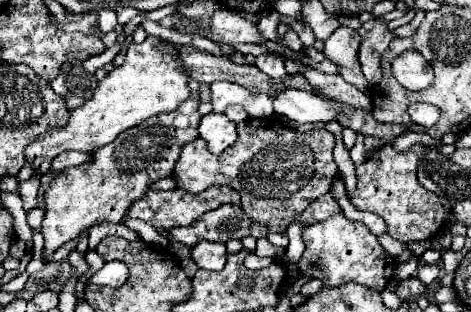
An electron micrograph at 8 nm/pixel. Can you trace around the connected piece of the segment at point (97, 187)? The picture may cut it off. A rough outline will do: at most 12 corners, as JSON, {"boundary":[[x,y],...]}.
{"boundary":[[199,85],[44,192],[44,256],[120,222],[198,136]]}

